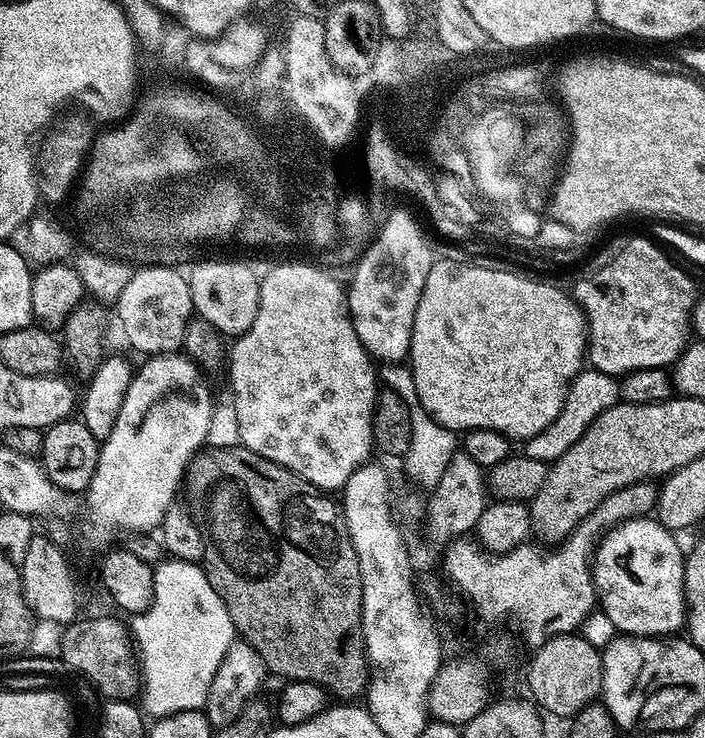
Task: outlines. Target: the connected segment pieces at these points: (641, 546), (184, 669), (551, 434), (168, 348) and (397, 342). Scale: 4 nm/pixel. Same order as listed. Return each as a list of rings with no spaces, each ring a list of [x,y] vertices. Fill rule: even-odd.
[[[641,518],[638,520],[628,520],[624,524],[620,524],[617,528],[612,528],[604,533],[600,546],[596,550],[594,563],[592,566],[592,577],[596,583],[596,595],[598,597],[599,611],[604,612],[607,618],[616,627],[617,633],[626,636],[654,636],[657,638],[668,638],[685,627],[686,624],[686,601],[684,598],[684,562],[686,559],[685,549],[680,549],[680,544],[676,541],[677,537],[669,532],[667,528],[663,528],[659,520],[655,518]]]
[[[166,558],[152,573],[152,599],[148,607],[131,620],[132,636],[138,648],[138,676],[142,678],[139,705],[145,715],[160,719],[175,713],[193,712],[203,709],[210,683],[217,674],[218,666],[225,658],[226,650],[236,639],[235,628],[230,622],[229,612],[209,584],[208,576],[199,563]]]
[[[595,370],[577,372],[569,383],[564,403],[560,405],[560,413],[536,436],[527,437],[525,444],[528,445],[522,448],[523,455],[545,462],[553,462],[562,458],[570,446],[574,446],[574,442],[578,442],[578,438],[582,438],[585,428],[593,424],[608,408],[614,407],[619,400],[620,385],[617,377],[608,376],[604,372]]]
[[[160,262],[151,266],[140,266],[133,271],[122,294],[116,297],[114,307],[120,319],[120,328],[128,344],[145,357],[172,354],[183,342],[184,324],[193,317],[192,299],[185,288],[186,280],[172,268],[163,268]]]
[[[392,212],[381,222],[380,229],[375,229],[364,252],[351,269],[352,288],[350,284],[346,292],[352,325],[369,357],[377,356],[380,362],[400,362],[407,357],[412,345],[414,310],[418,310],[418,298],[422,294],[422,286],[426,286],[426,274],[430,274],[433,263],[432,248],[419,222],[410,213]]]

